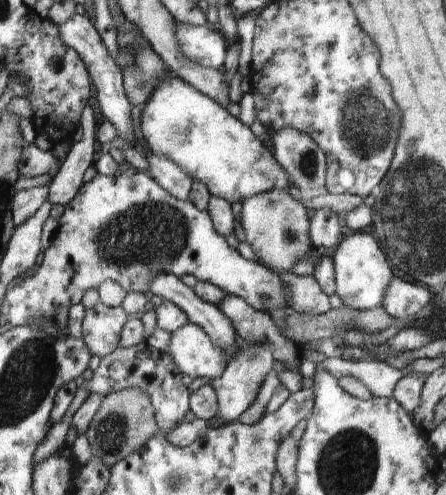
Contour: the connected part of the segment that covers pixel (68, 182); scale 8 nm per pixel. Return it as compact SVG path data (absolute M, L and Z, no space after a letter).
M86 106L86 112L82 112L82 128L82 139L71 145L67 157L61 162L58 172L48 184L47 199L50 202L50 210L53 204L66 206L76 196L84 184L83 176L86 169L95 164L99 143L96 137L96 122L90 106Z

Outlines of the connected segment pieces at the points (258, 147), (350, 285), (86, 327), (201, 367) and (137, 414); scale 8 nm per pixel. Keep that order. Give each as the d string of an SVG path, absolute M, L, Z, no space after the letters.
M168 70L166 80L159 82L147 100L141 117L141 130L148 150L172 159L193 179L204 182L211 195L222 197L232 204L272 189L288 192L289 176L280 166L269 146L262 143L248 125L231 116L225 107L198 92L193 86Z
M355 232L351 236L344 236L340 244L331 252L334 269L334 292L340 296L346 308L354 310L368 310L380 307L386 287L394 276L382 252L379 242L372 238L372 234Z
M100 300L85 310L81 337L91 356L102 358L118 347L127 320L128 315L121 306L108 308Z
M190 322L171 333L165 352L170 355L177 370L192 379L215 379L222 374L230 358L217 348L202 327Z
M137 386L107 394L102 399L100 410L89 424L89 430L84 434L91 446L91 454L111 468L126 455L144 447L158 432L154 413L150 397Z

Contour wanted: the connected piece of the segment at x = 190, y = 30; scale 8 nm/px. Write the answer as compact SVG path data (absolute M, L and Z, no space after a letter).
M176 22L176 38L179 51L192 62L204 68L218 69L224 64L228 41L221 30L209 24L201 27L190 23Z

